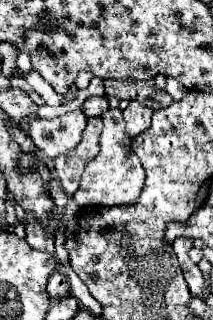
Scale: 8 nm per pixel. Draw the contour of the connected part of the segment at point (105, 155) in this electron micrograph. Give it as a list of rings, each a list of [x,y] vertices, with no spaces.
[[[108,98],[110,108],[102,114],[104,130],[100,136],[100,154],[88,162],[82,174],[80,188],[74,192],[74,200],[80,204],[80,208],[88,204],[100,204],[100,206],[128,206],[128,202],[136,202],[140,198],[140,190],[144,188],[144,168],[140,164],[140,158],[132,154],[130,150],[130,138],[124,134],[124,118],[122,110],[118,108],[116,98]]]

